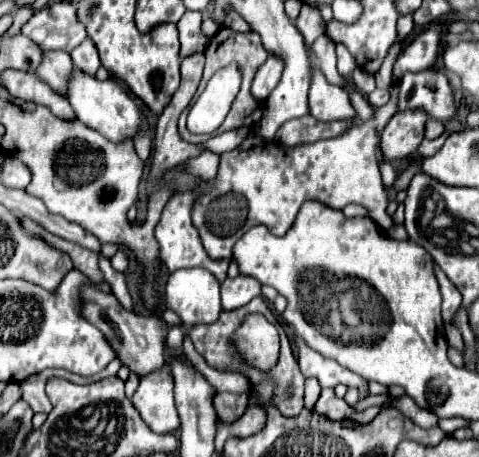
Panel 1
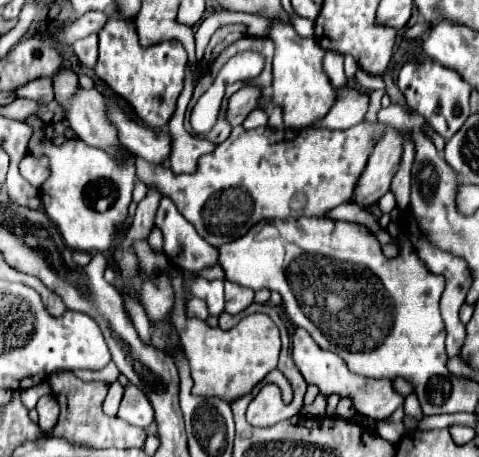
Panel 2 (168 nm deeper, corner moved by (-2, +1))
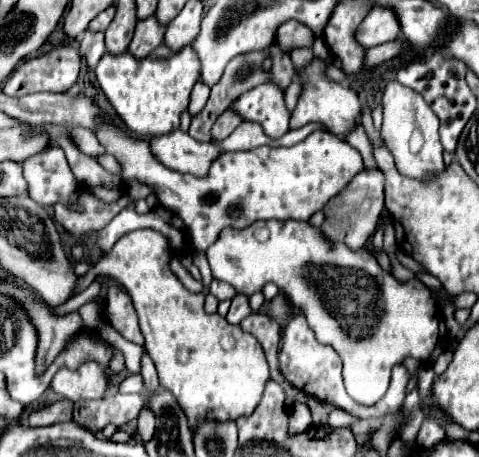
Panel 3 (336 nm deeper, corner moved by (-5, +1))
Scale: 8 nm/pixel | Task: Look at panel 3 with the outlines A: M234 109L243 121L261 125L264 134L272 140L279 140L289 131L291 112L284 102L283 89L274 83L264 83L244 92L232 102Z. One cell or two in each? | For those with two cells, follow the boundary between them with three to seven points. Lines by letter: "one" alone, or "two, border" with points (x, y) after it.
A: one

